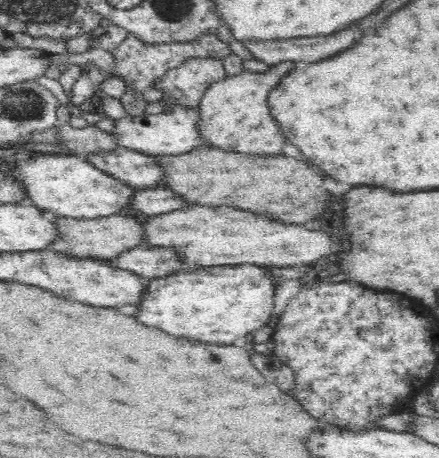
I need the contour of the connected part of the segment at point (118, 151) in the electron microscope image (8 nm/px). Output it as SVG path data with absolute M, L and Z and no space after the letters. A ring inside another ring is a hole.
M117 145L101 151L89 151L85 160L115 182L132 189L155 188L162 179L162 172L158 170L152 156Z

